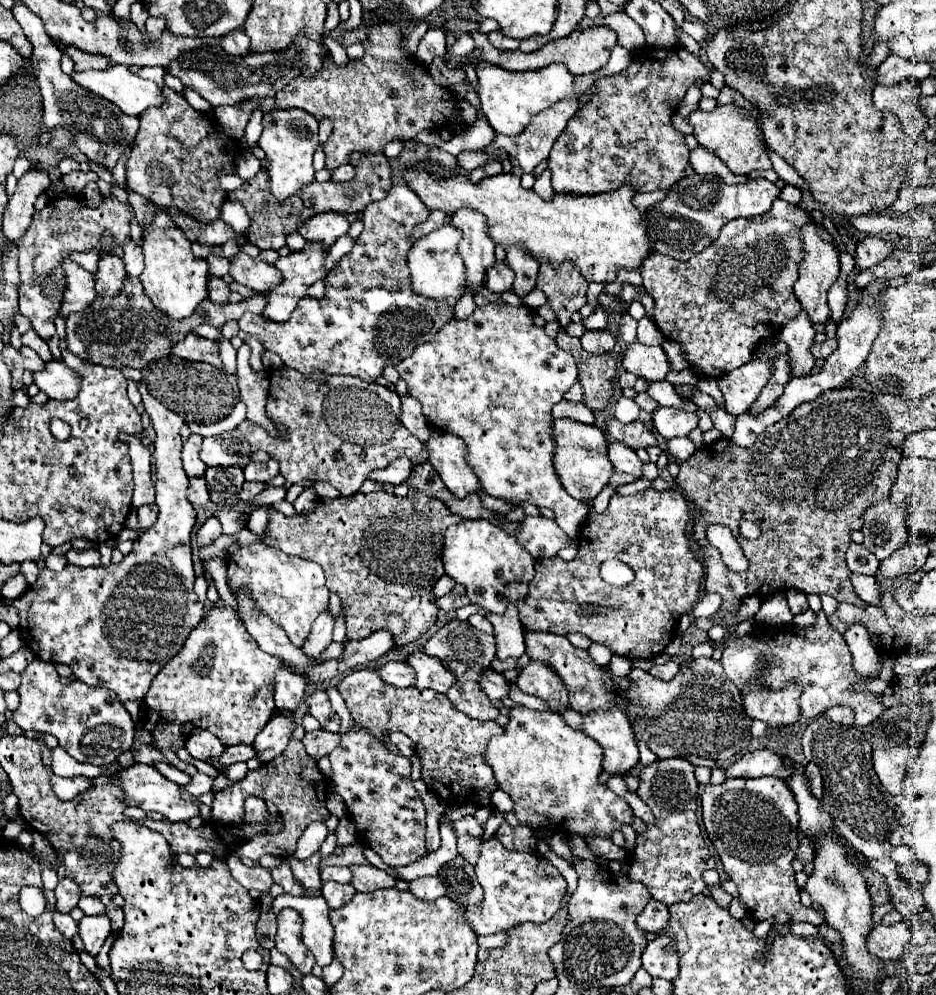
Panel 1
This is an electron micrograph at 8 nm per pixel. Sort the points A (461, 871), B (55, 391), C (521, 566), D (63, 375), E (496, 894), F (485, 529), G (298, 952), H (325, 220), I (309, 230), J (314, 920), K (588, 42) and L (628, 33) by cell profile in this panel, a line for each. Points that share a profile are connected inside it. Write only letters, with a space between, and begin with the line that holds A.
A
B D
C F
E
G
H I
J
K
L

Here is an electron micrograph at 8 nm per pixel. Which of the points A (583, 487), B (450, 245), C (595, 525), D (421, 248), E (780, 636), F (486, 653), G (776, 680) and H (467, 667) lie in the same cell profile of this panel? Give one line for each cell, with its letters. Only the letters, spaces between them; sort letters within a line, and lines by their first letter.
A
B D
C
E G
F H

